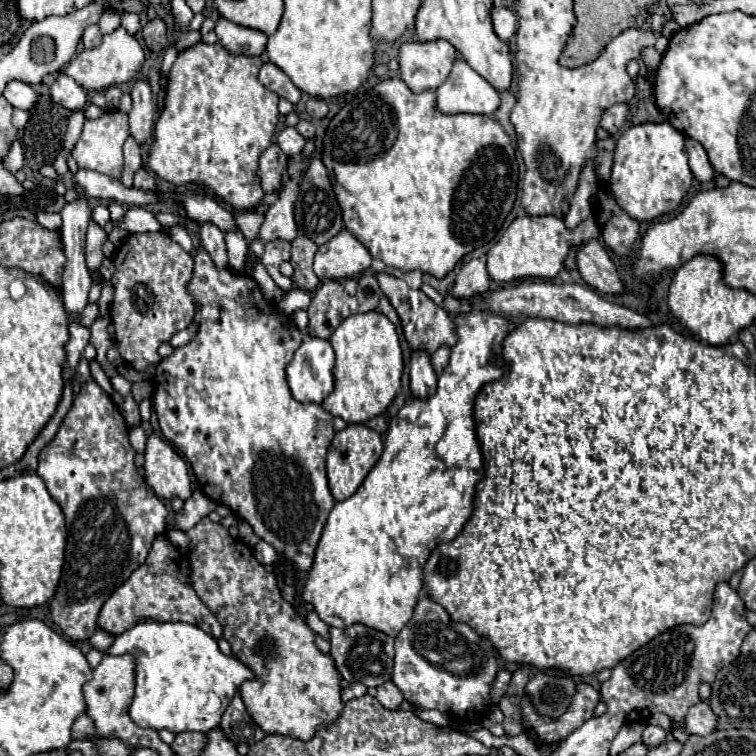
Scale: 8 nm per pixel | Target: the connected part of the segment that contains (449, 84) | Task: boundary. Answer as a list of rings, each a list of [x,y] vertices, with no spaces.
[[[456,59],[448,79],[436,89],[438,111],[492,115],[500,107],[498,91],[480,77],[464,59]]]

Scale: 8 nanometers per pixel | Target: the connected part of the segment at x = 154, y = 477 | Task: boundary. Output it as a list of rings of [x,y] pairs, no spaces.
[[[150,433],[146,439],[144,457],[146,483],[160,499],[170,501],[172,497],[180,497],[186,501],[192,495],[188,465],[166,439]]]

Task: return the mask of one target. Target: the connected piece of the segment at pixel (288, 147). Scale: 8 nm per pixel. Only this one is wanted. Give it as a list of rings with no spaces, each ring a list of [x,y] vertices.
[[[286,127],[280,135],[278,135],[278,145],[282,147],[282,151],[292,157],[296,153],[300,153],[306,145],[306,139],[294,129],[294,127]]]

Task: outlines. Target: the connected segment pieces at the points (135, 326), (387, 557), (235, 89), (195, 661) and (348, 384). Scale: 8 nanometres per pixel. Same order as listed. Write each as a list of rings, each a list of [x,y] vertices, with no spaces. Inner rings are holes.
[[[158,231],[130,235],[114,255],[113,263],[116,273],[112,275],[114,301],[110,319],[116,347],[122,359],[134,369],[146,369],[152,363],[160,363],[160,343],[170,341],[176,331],[186,329],[194,319],[196,305],[194,297],[188,293],[194,259],[168,235]]]
[[[482,309],[456,315],[454,323],[458,343],[452,347],[450,363],[438,377],[436,393],[428,399],[410,397],[406,401],[398,415],[390,421],[380,461],[372,467],[352,497],[334,505],[324,525],[324,535],[320,537],[314,565],[308,571],[302,599],[314,605],[320,619],[342,619],[344,625],[338,627],[362,623],[396,637],[414,613],[418,593],[422,589],[422,567],[430,551],[436,545],[458,537],[472,515],[476,485],[484,477],[484,459],[474,431],[474,399],[486,383],[502,377],[502,363],[498,363],[502,341],[516,327],[506,315]]]
[[[200,41],[184,49],[168,73],[164,111],[154,125],[156,139],[152,143],[148,167],[176,187],[188,183],[208,187],[240,213],[254,209],[264,197],[258,177],[258,157],[272,145],[272,135],[280,115],[278,95],[258,81],[260,67],[260,57],[232,57],[220,43],[206,45]]]
[[[140,619],[134,627],[120,633],[114,643],[108,647],[106,655],[132,655],[136,661],[136,691],[130,705],[130,717],[140,727],[150,729],[168,729],[172,733],[184,731],[202,731],[208,733],[210,729],[218,727],[222,713],[226,711],[228,703],[232,701],[234,693],[246,679],[252,679],[252,671],[242,665],[236,657],[226,657],[214,637],[198,629],[190,623],[160,623],[152,619]]]
[[[380,311],[350,315],[332,333],[330,343],[336,353],[334,391],[322,401],[322,407],[346,423],[366,423],[386,411],[402,389],[404,359],[396,325]]]

